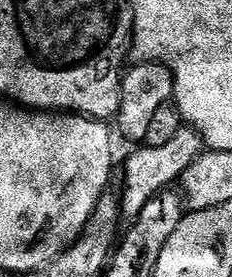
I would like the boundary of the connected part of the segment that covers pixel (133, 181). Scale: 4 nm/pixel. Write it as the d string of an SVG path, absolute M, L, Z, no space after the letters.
M181 125L178 132L167 141L165 145L148 147L141 145L124 162L124 187L118 190L120 213L125 219L135 220L139 218L142 208L154 200L163 190L173 185L172 181L183 179L186 168L194 164L194 160L205 149L202 136L193 126Z

